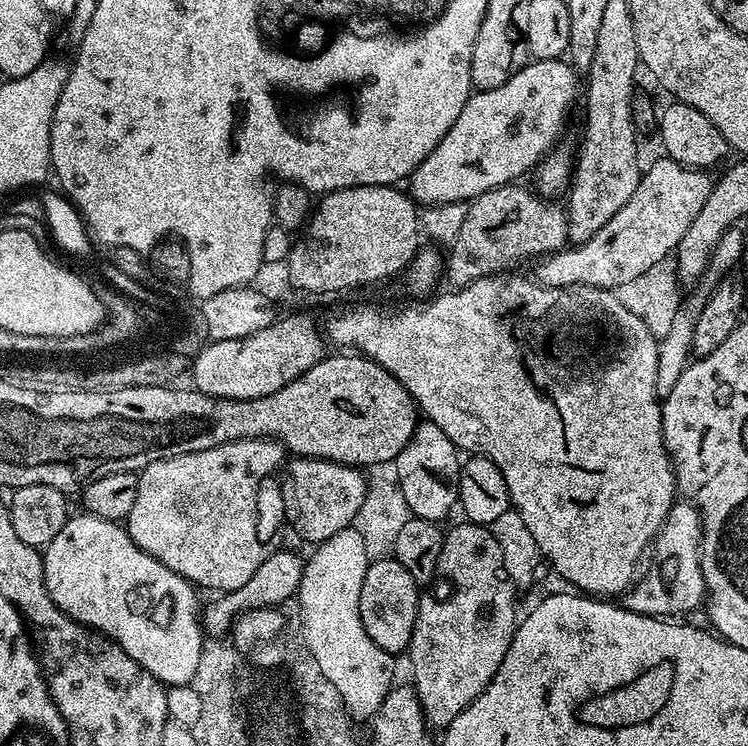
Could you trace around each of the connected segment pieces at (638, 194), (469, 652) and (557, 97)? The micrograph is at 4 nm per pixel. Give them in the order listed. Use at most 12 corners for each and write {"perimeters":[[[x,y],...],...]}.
{"perimeters":[[[647,165],[594,238],[534,280],[615,290],[675,253],[708,207],[707,171]],[[491,527],[444,533],[449,600],[421,595],[406,659],[448,727],[516,633],[516,584]],[[532,60],[473,91],[408,177],[420,206],[471,202],[559,145],[578,75]]]}

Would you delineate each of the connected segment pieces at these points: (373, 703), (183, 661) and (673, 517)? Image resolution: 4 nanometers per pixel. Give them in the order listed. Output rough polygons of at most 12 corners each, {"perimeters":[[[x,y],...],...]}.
{"perimeters":[[[353,526],[315,545],[304,643],[353,721],[394,687],[358,614],[370,563]],[[69,515],[50,598],[161,684],[191,685],[201,593],[123,523]],[[673,503],[664,561],[623,597],[630,612],[684,618],[706,600],[700,511]]]}

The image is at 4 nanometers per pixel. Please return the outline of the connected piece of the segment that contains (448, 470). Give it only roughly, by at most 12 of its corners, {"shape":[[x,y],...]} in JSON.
{"shape":[[417,423],[395,459],[408,511],[443,521],[457,505],[456,444]]}

